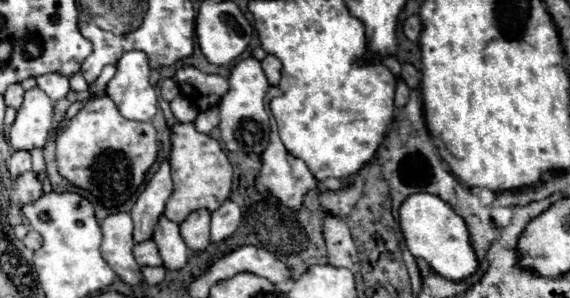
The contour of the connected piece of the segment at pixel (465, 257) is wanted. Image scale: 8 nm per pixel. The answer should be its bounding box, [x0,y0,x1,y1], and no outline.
[400,192,476,280]

